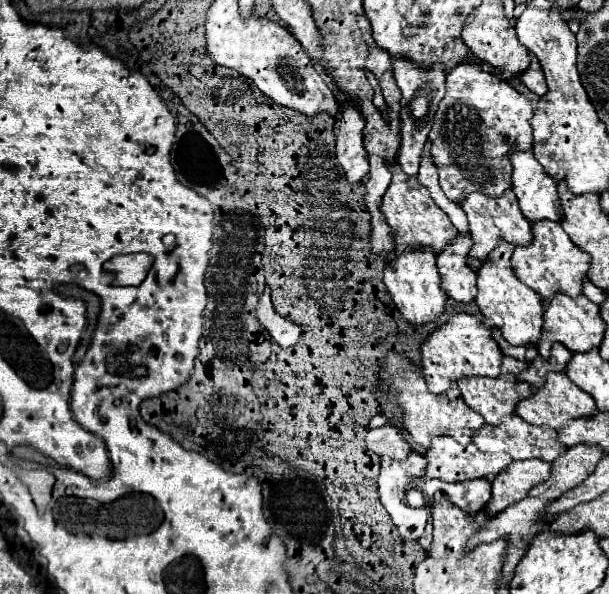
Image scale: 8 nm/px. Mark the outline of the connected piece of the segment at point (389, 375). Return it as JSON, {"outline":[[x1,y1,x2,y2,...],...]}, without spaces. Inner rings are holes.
{"outline":[[390,353,386,357,382,383,380,383,380,391,378,391,378,399,382,399,382,397,386,397,390,401,396,401,402,407,402,411,404,411,404,429,424,449,428,449,432,439,438,437,438,435,450,435,458,443,468,445,472,441,474,433,484,425,482,415,472,411,464,403,458,385,452,385,452,389,448,389,448,393,436,397,434,393,428,391,428,385,424,381,422,373,416,369,416,365,412,365,404,355]]}

